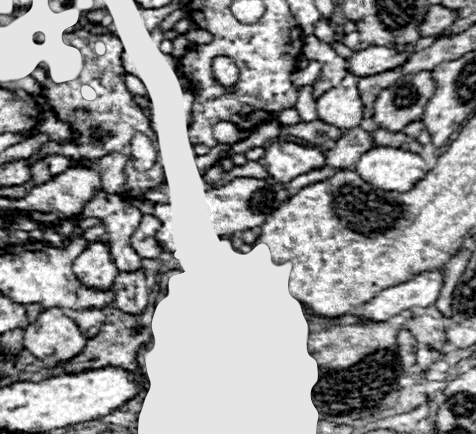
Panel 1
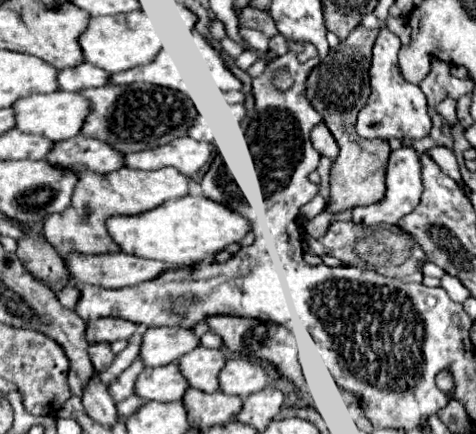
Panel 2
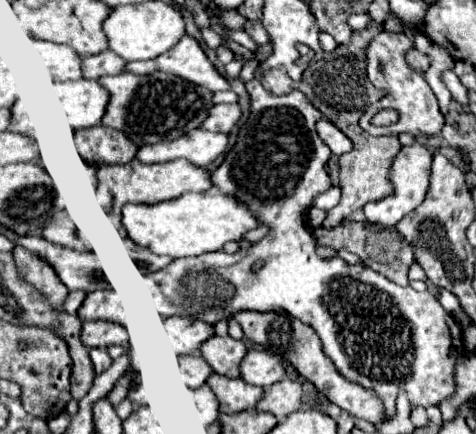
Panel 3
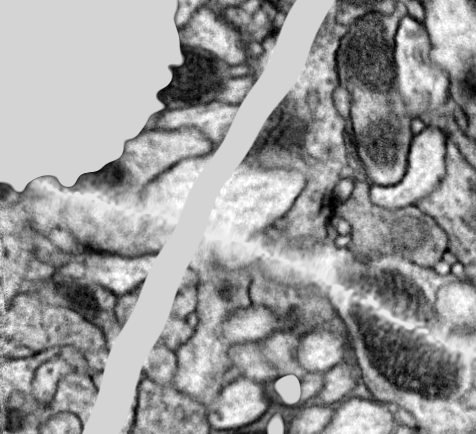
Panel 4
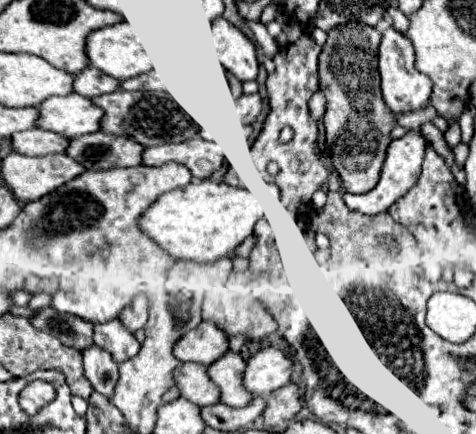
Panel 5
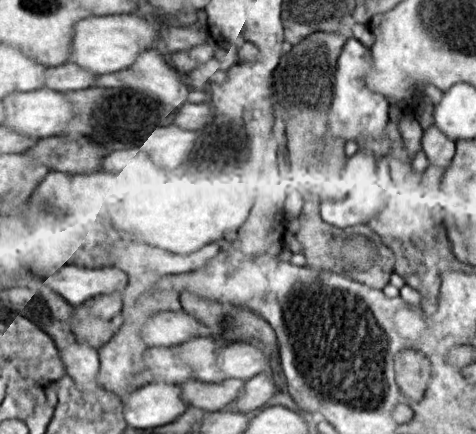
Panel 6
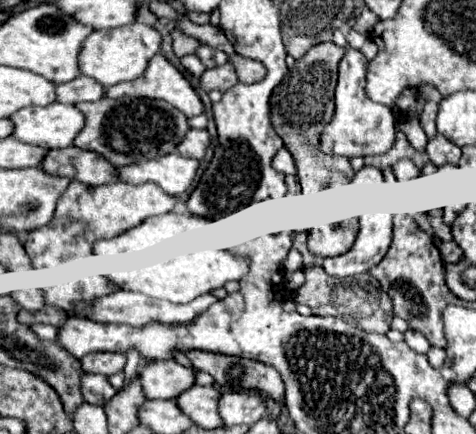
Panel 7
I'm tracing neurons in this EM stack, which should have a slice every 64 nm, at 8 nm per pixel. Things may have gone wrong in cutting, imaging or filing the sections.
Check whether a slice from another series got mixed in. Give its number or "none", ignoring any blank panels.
1

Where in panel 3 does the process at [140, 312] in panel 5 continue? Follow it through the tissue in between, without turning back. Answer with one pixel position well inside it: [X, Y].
[96, 335]

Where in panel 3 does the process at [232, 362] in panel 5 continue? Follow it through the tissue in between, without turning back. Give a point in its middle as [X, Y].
[223, 354]

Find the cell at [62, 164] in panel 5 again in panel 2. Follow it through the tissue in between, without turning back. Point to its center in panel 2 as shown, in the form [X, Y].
[27, 191]

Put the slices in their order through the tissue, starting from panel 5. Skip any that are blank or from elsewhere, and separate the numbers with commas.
5, 4, 6, 7, 2, 3

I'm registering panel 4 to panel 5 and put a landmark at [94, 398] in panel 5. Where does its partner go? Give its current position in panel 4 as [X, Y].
[146, 383]

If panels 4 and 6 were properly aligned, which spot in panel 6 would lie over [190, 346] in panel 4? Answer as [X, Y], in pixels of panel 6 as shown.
[112, 344]

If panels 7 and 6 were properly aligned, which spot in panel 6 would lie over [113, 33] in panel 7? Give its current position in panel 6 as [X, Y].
[98, 22]

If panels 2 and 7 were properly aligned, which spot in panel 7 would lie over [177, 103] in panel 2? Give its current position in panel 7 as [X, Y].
[160, 118]

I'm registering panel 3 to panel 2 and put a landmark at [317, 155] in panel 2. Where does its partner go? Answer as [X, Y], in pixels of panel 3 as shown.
[329, 149]

